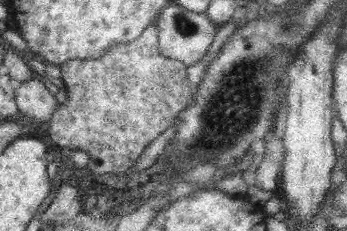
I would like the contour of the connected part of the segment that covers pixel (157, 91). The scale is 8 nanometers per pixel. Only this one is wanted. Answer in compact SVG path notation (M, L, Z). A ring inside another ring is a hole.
M151 24L137 40L114 45L101 58L71 59L59 65L68 102L61 104L47 122L51 146L58 152L67 148L89 154L87 169L95 174L119 175L135 166L147 146L169 126L173 126L181 110L192 100L193 87L183 62L161 54L155 24Z

